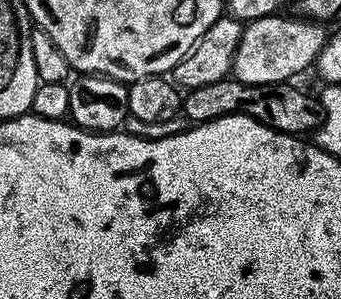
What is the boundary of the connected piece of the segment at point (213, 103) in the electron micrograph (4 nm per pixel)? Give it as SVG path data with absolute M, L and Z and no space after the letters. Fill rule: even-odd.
M227 78L220 82L208 82L208 86L191 88L184 96L184 116L194 124L207 124L221 116L251 116L252 119L274 128L278 132L310 134L323 118L319 101L305 96L293 83L247 84L245 79ZM310 132L310 133L306 133Z

